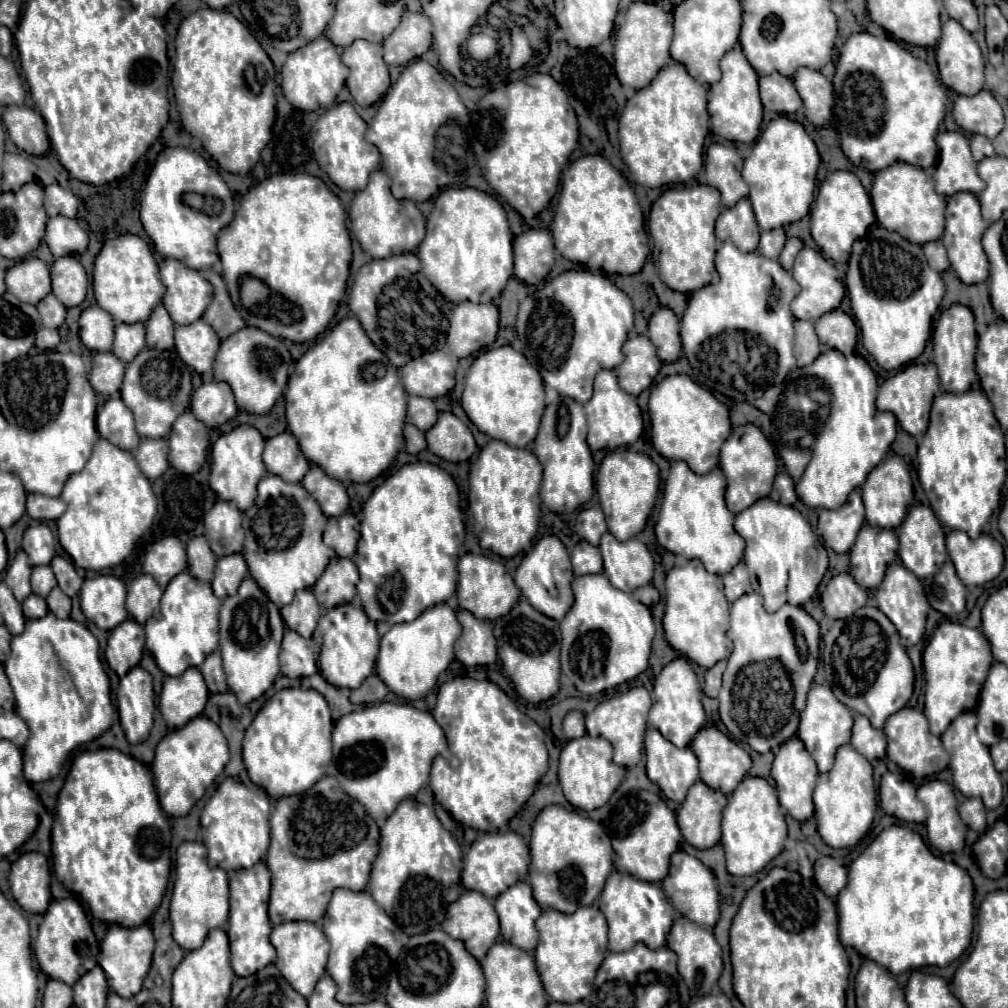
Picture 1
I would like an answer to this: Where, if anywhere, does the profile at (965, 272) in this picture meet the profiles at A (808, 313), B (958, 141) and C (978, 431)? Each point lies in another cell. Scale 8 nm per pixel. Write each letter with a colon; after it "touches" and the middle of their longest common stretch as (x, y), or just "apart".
A: apart
B: touches (963, 191)
C: apart

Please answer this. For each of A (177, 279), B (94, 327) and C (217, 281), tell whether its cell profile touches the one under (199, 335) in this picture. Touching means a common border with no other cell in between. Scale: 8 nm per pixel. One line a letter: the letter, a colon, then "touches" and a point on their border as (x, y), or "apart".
A: touches (189, 323)
B: apart
C: touches (211, 327)

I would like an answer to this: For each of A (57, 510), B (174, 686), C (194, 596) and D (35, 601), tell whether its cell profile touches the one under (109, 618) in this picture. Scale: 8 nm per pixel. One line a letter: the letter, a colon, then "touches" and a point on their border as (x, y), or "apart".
A: apart
B: apart
C: apart
D: apart

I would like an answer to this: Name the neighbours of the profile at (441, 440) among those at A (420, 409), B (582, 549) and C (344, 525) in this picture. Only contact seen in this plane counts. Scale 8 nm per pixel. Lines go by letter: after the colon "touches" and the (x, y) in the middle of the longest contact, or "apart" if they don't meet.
A: touches (434, 423)
B: apart
C: apart

